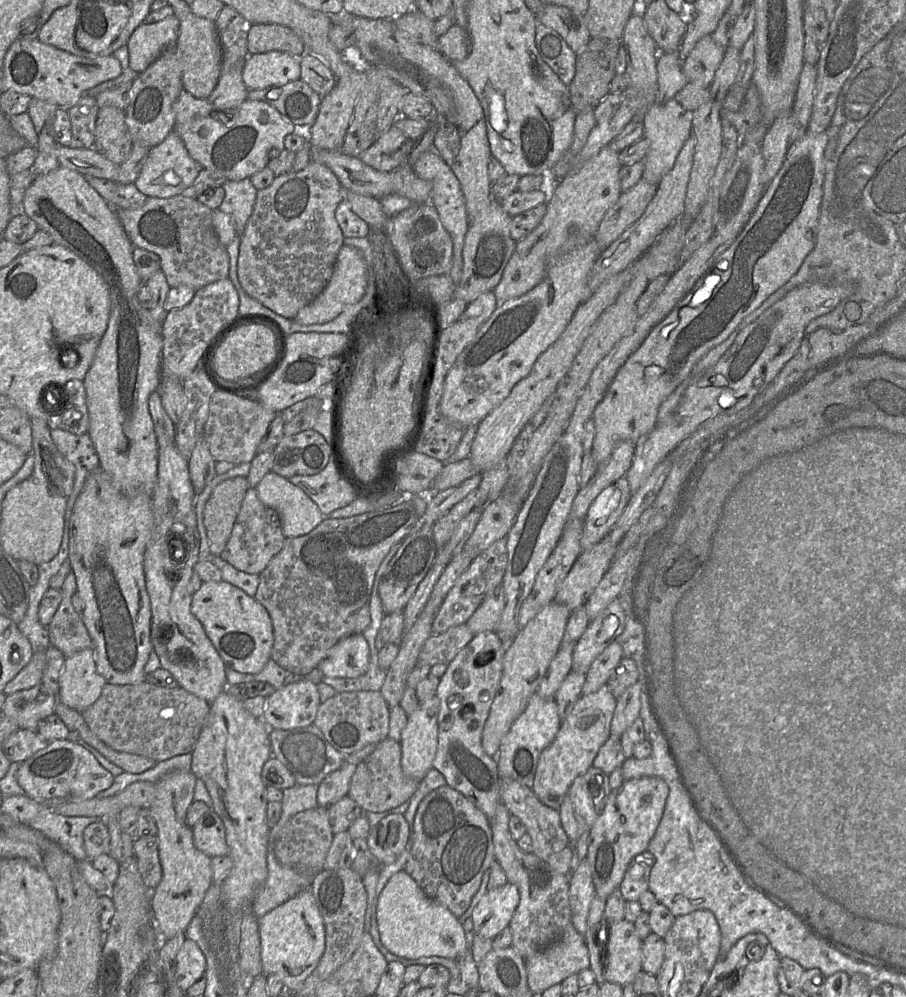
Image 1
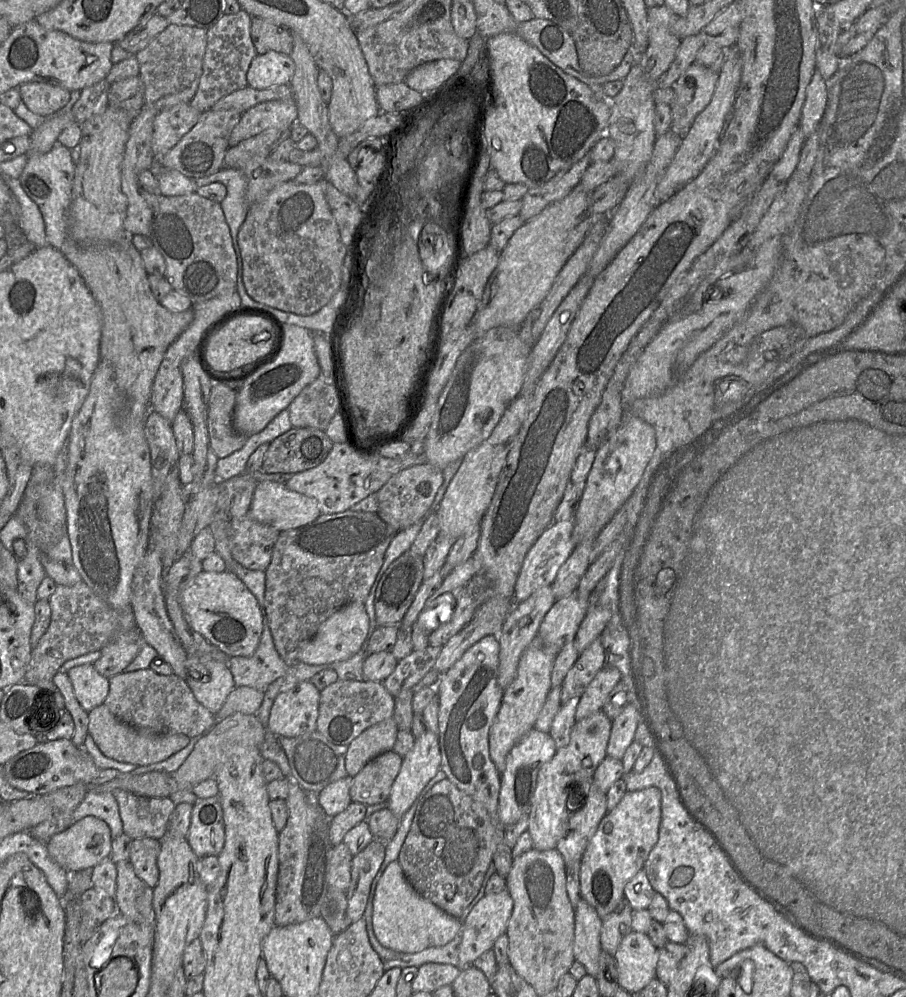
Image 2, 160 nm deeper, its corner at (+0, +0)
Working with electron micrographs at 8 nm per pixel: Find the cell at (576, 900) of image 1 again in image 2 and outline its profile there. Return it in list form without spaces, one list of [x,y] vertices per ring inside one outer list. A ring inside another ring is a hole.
[[[584,899],[575,908],[573,953],[575,960],[584,965],[587,974],[596,976],[599,971],[602,918]]]

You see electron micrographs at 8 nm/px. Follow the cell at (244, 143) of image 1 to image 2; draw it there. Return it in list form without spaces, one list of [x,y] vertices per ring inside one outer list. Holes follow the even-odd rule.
[[[266,101],[242,114],[233,128],[229,146],[254,137],[268,129],[289,130],[297,123],[298,109],[295,101]]]

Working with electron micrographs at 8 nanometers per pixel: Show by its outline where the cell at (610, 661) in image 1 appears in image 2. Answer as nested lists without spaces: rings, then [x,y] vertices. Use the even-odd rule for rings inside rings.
[[[617,668],[601,669],[580,698],[576,722],[602,710],[608,695],[620,680],[621,672]]]

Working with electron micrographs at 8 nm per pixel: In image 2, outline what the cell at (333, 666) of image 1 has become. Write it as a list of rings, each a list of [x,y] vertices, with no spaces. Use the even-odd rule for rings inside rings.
[[[351,602],[335,611],[318,628],[316,634],[299,648],[297,660],[305,664],[320,665],[344,661],[362,647],[369,629],[369,618],[364,603]]]

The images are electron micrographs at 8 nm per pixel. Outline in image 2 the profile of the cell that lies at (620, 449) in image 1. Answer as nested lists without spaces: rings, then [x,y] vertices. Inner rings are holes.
[[[566,520],[551,524],[529,549],[523,560],[522,568],[515,585],[514,601],[516,604],[529,598],[541,587],[551,585],[560,567],[567,561],[576,544],[572,532],[574,520]]]

